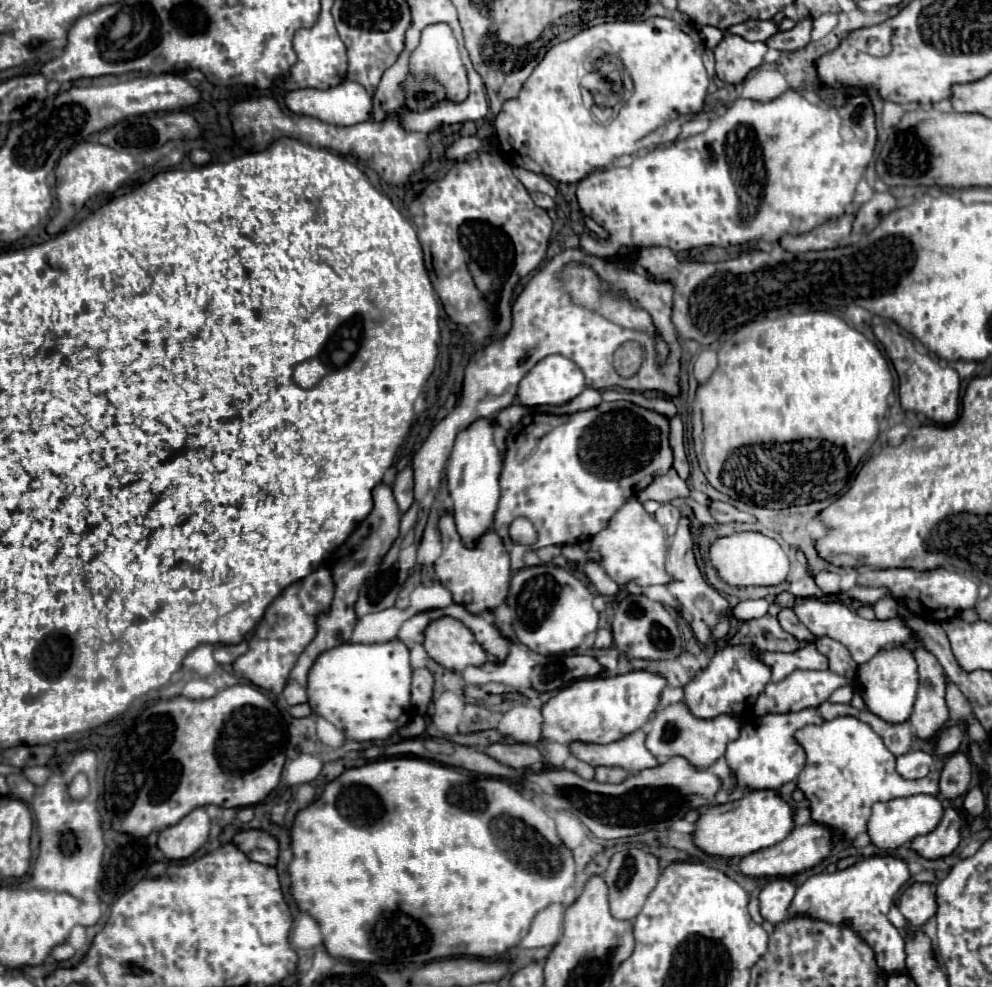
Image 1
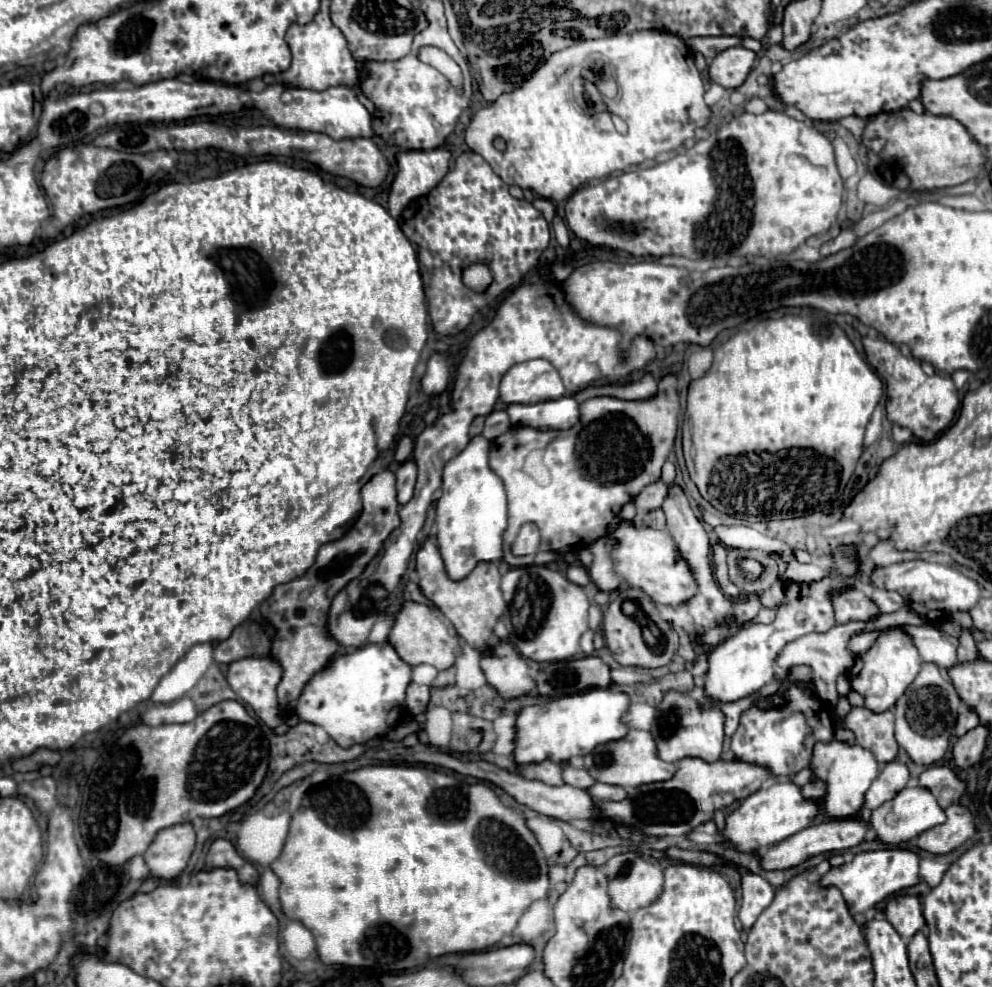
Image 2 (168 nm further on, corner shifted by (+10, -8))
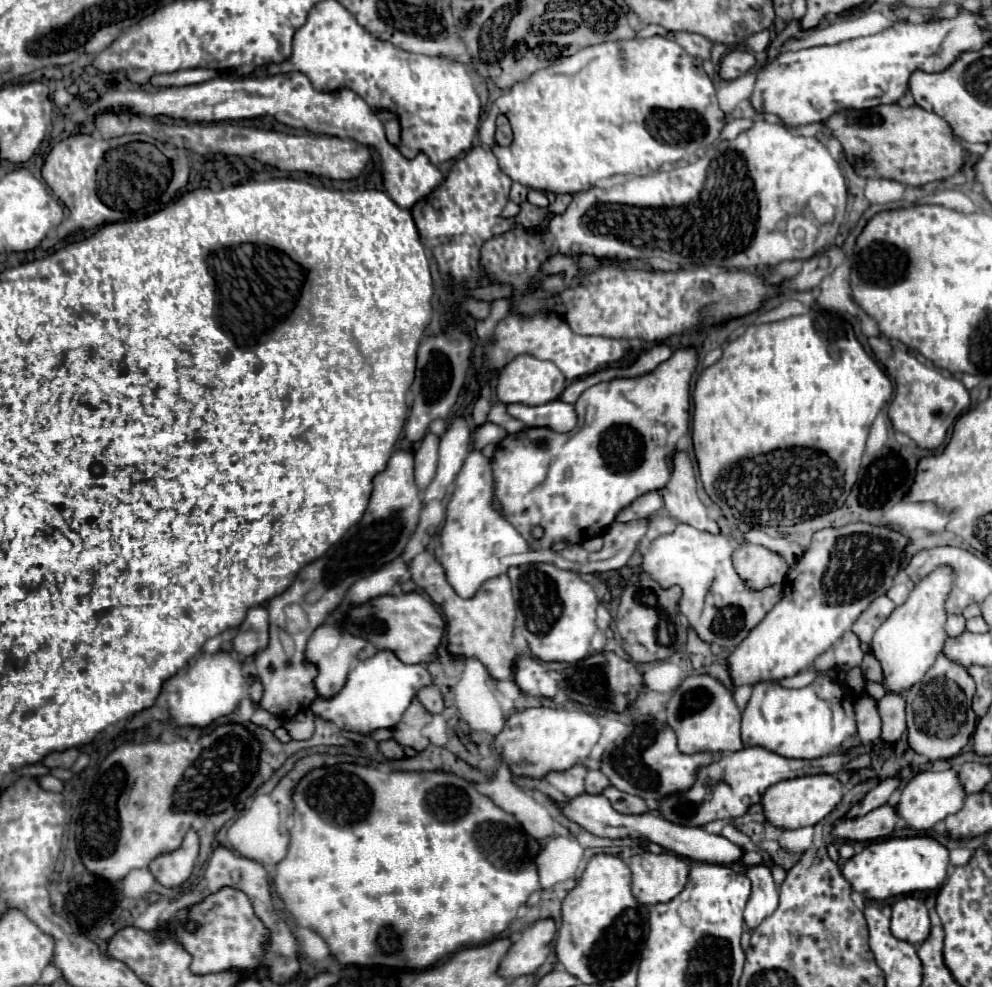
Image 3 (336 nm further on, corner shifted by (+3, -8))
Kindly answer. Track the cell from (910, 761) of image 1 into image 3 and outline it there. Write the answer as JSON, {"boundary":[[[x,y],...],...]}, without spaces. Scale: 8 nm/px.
{"boundary":[[[886,777],[886,779],[882,779],[872,791],[868,791],[868,793],[848,811],[846,817],[860,817],[860,815],[870,813],[872,809],[878,809],[878,807],[886,805],[888,799],[890,799],[890,795],[898,789],[898,785],[900,785],[900,779],[898,779],[898,777]]]}

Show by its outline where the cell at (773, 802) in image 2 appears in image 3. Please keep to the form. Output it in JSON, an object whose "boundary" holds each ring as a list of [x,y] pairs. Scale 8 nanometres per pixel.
{"boundary":[[[808,775],[798,779],[780,781],[766,789],[762,795],[762,813],[766,821],[778,829],[800,829],[822,821],[842,799],[842,783],[832,775]]]}

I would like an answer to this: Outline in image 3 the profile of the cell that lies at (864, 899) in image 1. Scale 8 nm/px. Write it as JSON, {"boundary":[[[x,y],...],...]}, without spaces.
{"boundary":[[[932,837],[886,839],[870,843],[866,849],[848,859],[842,867],[842,875],[856,893],[862,893],[870,901],[882,901],[914,891],[928,891],[940,887],[948,877],[948,849]]]}

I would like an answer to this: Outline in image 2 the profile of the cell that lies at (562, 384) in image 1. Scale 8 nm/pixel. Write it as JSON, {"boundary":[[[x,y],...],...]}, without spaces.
{"boundary":[[[531,359],[513,365],[499,385],[501,401],[509,403],[541,403],[563,397],[565,387],[557,369],[545,359]]]}

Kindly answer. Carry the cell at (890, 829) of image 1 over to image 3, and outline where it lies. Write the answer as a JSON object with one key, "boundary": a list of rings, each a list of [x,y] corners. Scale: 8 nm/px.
{"boundary":[[[948,769],[948,771],[926,771],[926,773],[918,773],[902,789],[900,801],[898,801],[898,805],[894,809],[896,809],[898,817],[902,817],[910,829],[928,831],[938,821],[944,821],[948,815],[954,815],[956,811],[960,811],[960,807],[964,805],[964,799],[966,799],[966,795],[964,795],[964,791],[960,787],[958,773],[954,769]]]}

